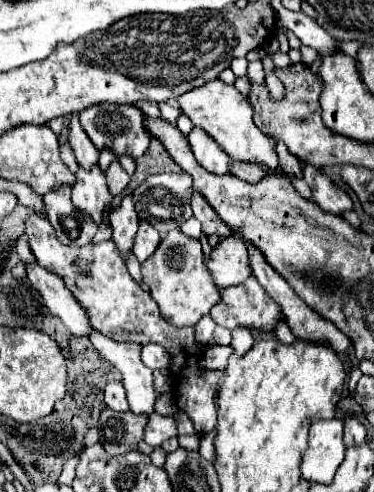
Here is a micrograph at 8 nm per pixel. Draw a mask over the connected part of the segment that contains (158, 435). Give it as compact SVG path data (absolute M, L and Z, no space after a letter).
M156 412L148 416L148 426L146 426L144 442L148 442L150 446L156 448L164 440L170 440L174 436L178 436L178 428L176 428L174 416L160 416Z

